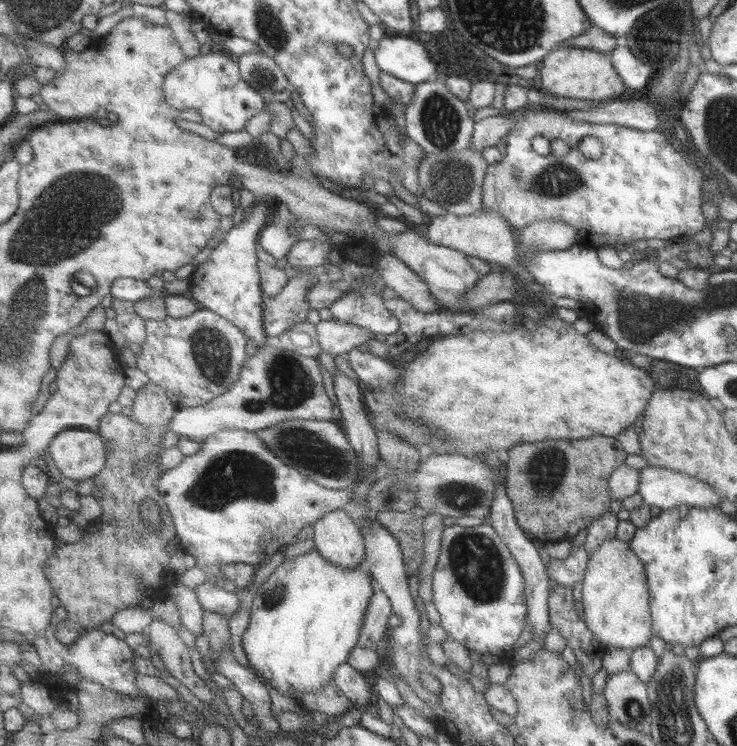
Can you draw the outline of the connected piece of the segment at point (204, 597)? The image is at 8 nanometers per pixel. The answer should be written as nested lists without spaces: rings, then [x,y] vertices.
[[[214,582],[202,584],[197,589],[197,594],[204,608],[210,612],[219,612],[232,618],[236,616],[244,603],[240,602],[236,592],[228,592],[220,586],[216,586]]]

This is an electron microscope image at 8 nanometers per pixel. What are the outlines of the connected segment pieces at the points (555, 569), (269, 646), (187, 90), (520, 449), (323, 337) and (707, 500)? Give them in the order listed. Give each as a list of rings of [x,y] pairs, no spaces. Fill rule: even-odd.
[[[584,545],[574,554],[568,555],[564,560],[550,559],[549,578],[563,586],[574,588],[577,582],[584,582],[585,572],[588,566],[589,552]]]
[[[318,549],[300,558],[287,559],[255,595],[250,624],[243,637],[251,668],[282,695],[293,699],[295,692],[318,692],[330,686],[336,671],[349,662],[352,651],[359,646],[366,613],[377,592],[375,578],[364,572],[364,564],[358,568],[340,568],[326,560]]]
[[[217,51],[189,58],[165,82],[168,100],[174,108],[198,111],[204,123],[222,134],[246,129],[248,122],[259,116],[268,104],[268,99],[244,80],[240,63],[231,56],[229,51]]]
[[[595,435],[586,439],[547,439],[541,442],[521,443],[509,451],[506,494],[512,501],[517,523],[528,530],[540,542],[572,540],[582,529],[586,529],[598,517],[609,512],[612,495],[609,491],[610,475],[625,464],[627,453],[615,437]]]
[[[342,320],[321,321],[319,334],[323,350],[336,359],[348,356],[356,348],[368,345],[377,335],[368,328]]]
[[[646,467],[639,472],[638,492],[643,502],[661,510],[676,507],[717,508],[721,496],[713,488],[687,474],[667,468]]]

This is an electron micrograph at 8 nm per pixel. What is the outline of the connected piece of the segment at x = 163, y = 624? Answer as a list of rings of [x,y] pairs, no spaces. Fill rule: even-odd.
[[[161,618],[154,619],[150,626],[150,639],[164,660],[166,668],[203,702],[214,705],[216,693],[212,692],[212,687],[208,687],[208,683],[196,674],[192,650],[182,640],[176,627]]]

